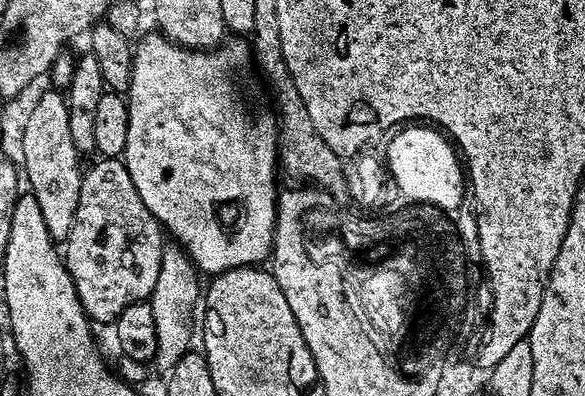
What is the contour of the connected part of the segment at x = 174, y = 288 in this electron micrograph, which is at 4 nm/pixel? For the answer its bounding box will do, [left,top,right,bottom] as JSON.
[150,247,202,375]

